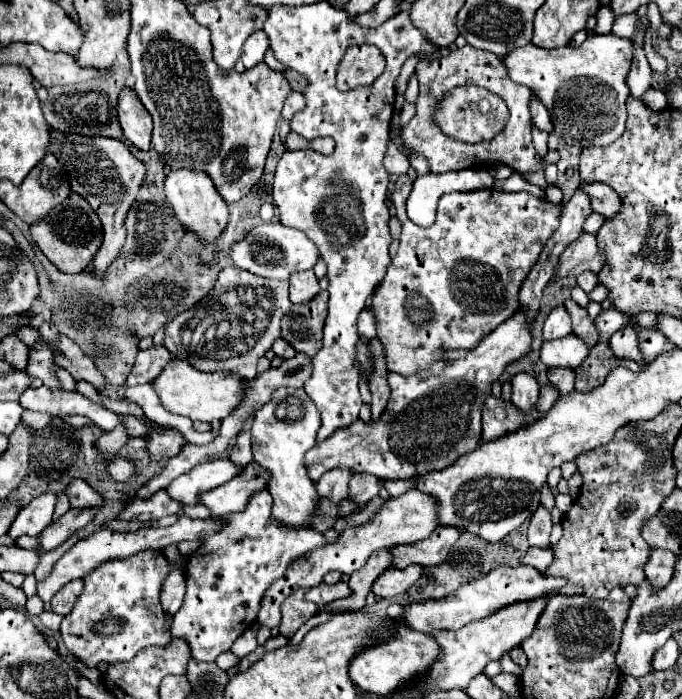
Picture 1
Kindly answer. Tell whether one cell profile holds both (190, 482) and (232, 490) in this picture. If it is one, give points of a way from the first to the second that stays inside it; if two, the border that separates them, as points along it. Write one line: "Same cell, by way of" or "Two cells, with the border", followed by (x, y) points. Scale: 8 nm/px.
Two cells, with the border (196, 502), (200, 494), (212, 491), (219, 487), (219, 485), (227, 483), (240, 470)

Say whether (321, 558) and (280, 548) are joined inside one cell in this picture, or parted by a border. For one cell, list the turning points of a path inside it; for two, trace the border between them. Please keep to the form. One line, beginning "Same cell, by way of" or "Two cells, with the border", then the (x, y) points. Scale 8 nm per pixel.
Two cells, with the border (256, 624), (259, 609), (267, 589), (275, 581), (284, 577), (285, 571), (291, 566), (293, 561), (328, 544)

